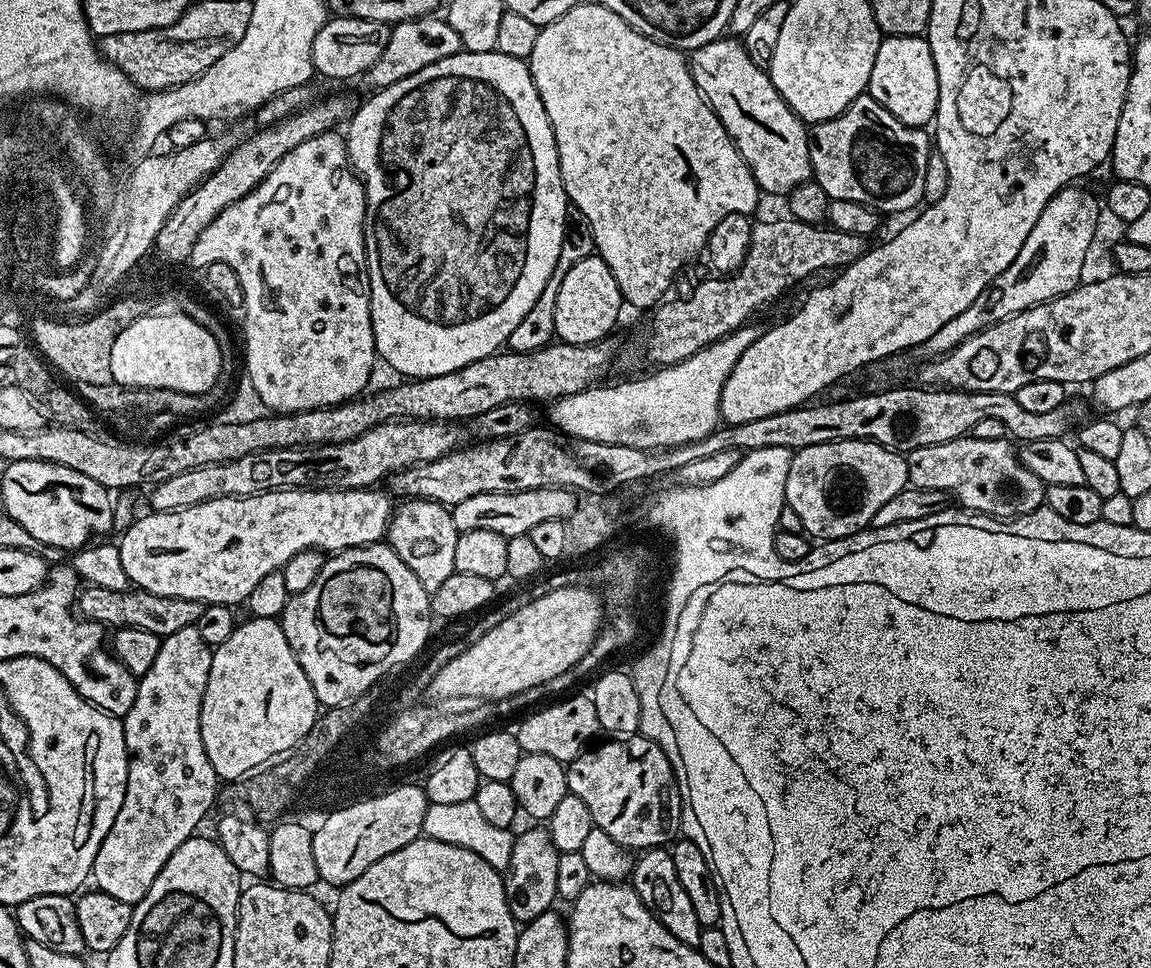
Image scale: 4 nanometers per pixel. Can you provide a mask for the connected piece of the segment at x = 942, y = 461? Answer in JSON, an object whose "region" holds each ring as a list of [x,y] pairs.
{"region":[[[973,434],[959,436],[950,442],[938,442],[934,446],[918,446],[918,450],[907,453],[908,483],[914,488],[926,490],[942,490],[954,498],[961,509],[971,513],[984,513],[986,516],[999,518],[1016,517],[1030,514],[1045,505],[1044,489],[1046,485],[1040,481],[1034,470],[1026,470],[1020,461],[1017,449],[1007,439],[988,441]]]}

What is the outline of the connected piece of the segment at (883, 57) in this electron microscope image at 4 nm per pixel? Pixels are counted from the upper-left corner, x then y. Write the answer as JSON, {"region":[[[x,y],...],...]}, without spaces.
{"region":[[[884,36],[874,58],[874,70],[870,70],[866,92],[907,128],[931,125],[938,106],[938,70],[927,39],[924,36]]]}

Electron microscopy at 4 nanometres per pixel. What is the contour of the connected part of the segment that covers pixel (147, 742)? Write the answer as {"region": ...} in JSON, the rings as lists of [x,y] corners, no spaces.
{"region":[[[195,624],[186,626],[186,630],[177,630],[176,633],[163,637],[160,642],[158,655],[154,658],[153,665],[150,666],[150,670],[146,670],[144,676],[139,677],[136,686],[134,706],[130,706],[130,710],[122,717],[124,741],[128,747],[129,754],[126,794],[122,802],[122,810],[118,814],[118,818],[114,818],[114,826],[110,830],[110,834],[106,834],[106,838],[102,842],[102,846],[94,858],[91,879],[94,881],[94,884],[96,880],[95,887],[99,889],[99,891],[104,892],[110,898],[114,898],[123,904],[134,906],[146,893],[148,893],[150,886],[154,882],[154,878],[158,878],[158,874],[166,866],[166,862],[172,857],[174,850],[178,850],[178,846],[182,846],[182,842],[186,842],[191,836],[197,835],[199,828],[196,827],[203,822],[204,815],[211,810],[212,803],[216,800],[216,784],[218,785],[218,777],[214,770],[214,766],[210,766],[210,758],[206,758],[206,750],[202,746],[202,730],[200,729],[202,698],[206,694],[206,682],[210,678],[210,662],[212,661],[213,651],[213,645],[202,642],[202,634],[198,634]]]}

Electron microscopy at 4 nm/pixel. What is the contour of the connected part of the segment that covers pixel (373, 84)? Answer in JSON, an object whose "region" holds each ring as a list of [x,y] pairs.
{"region":[[[439,15],[420,16],[417,20],[404,20],[401,24],[391,25],[386,42],[386,50],[374,66],[365,72],[363,83],[369,84],[369,89],[379,90],[394,86],[394,82],[402,82],[402,78],[410,78],[410,74],[418,74],[426,66],[438,62],[447,56],[453,56],[461,51],[458,34],[454,34],[454,26],[450,26],[447,19]]]}

